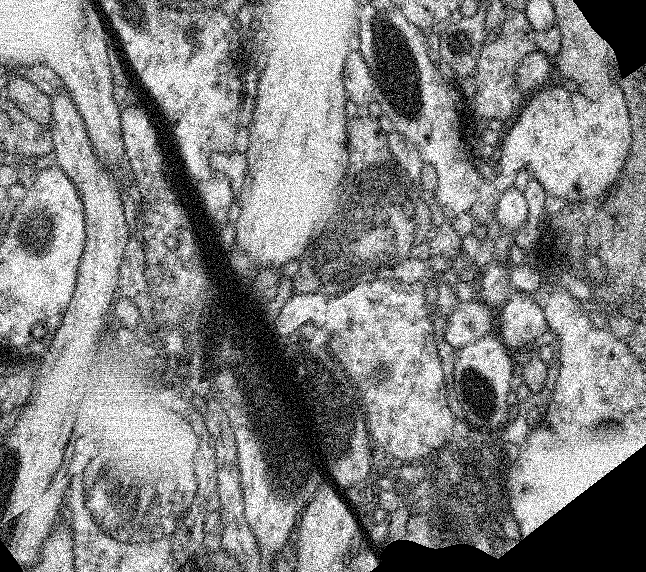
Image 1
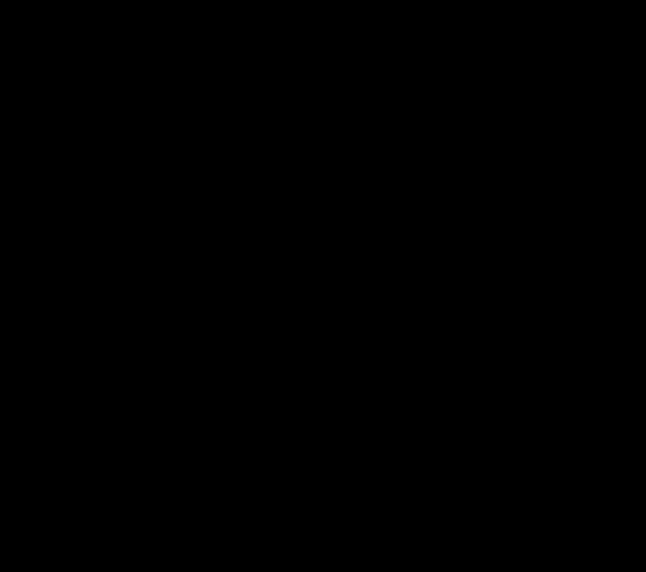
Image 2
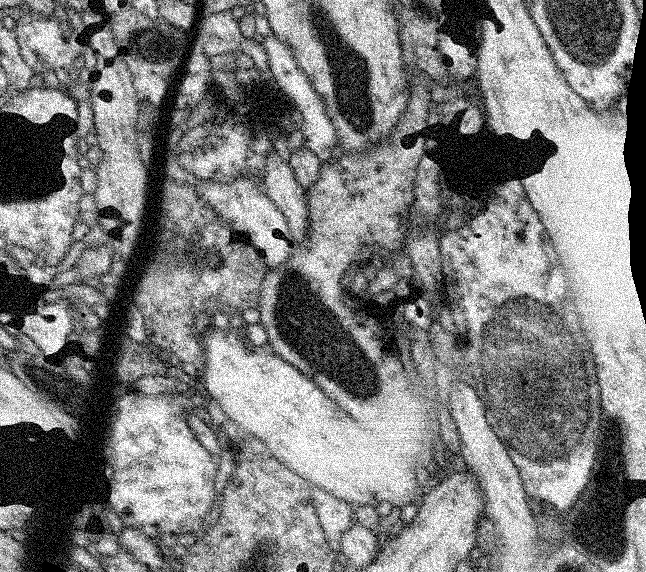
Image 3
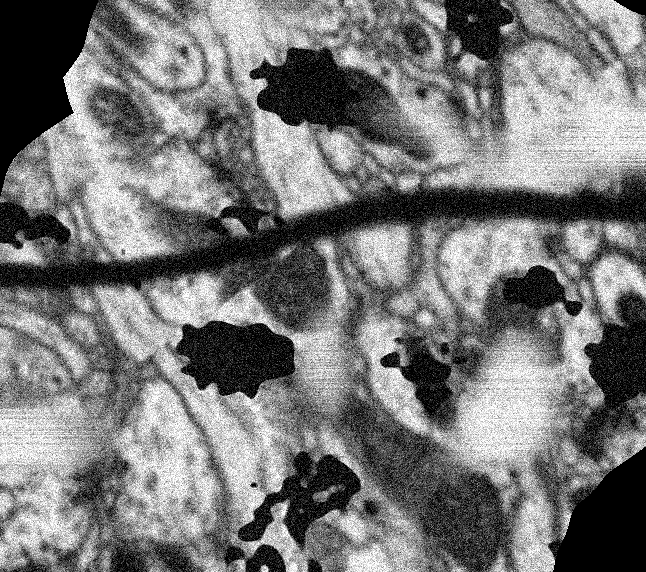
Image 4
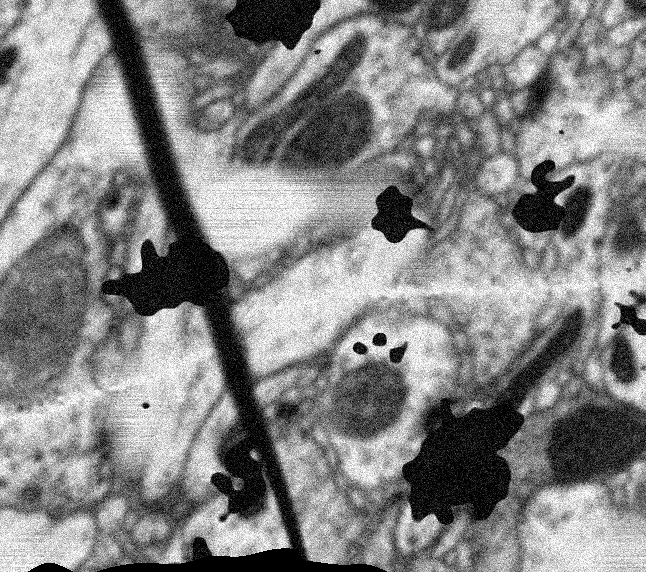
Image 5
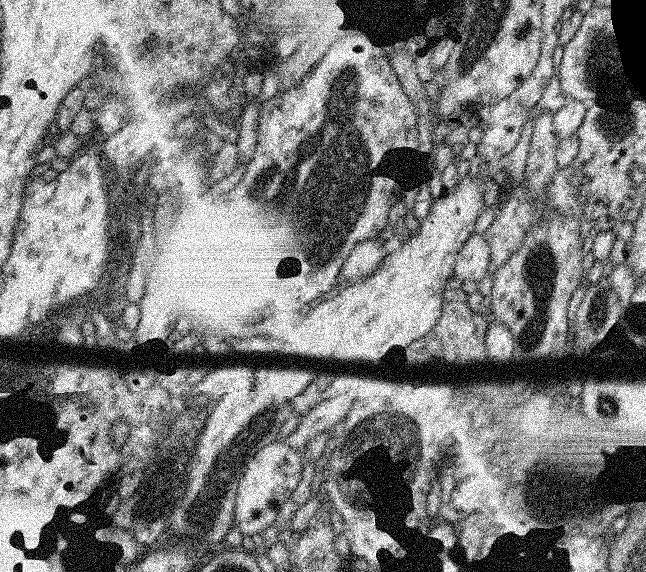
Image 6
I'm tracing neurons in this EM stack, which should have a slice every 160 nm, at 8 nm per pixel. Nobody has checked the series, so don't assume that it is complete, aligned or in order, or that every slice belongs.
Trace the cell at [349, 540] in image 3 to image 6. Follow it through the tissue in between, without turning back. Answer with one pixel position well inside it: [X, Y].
[273, 475]

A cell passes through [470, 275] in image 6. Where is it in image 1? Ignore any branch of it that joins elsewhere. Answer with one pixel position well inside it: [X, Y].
[359, 80]

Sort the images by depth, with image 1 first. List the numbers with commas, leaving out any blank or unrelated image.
1, 4, 6, 5, 3

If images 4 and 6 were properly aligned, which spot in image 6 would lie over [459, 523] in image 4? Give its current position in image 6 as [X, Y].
[173, 475]

